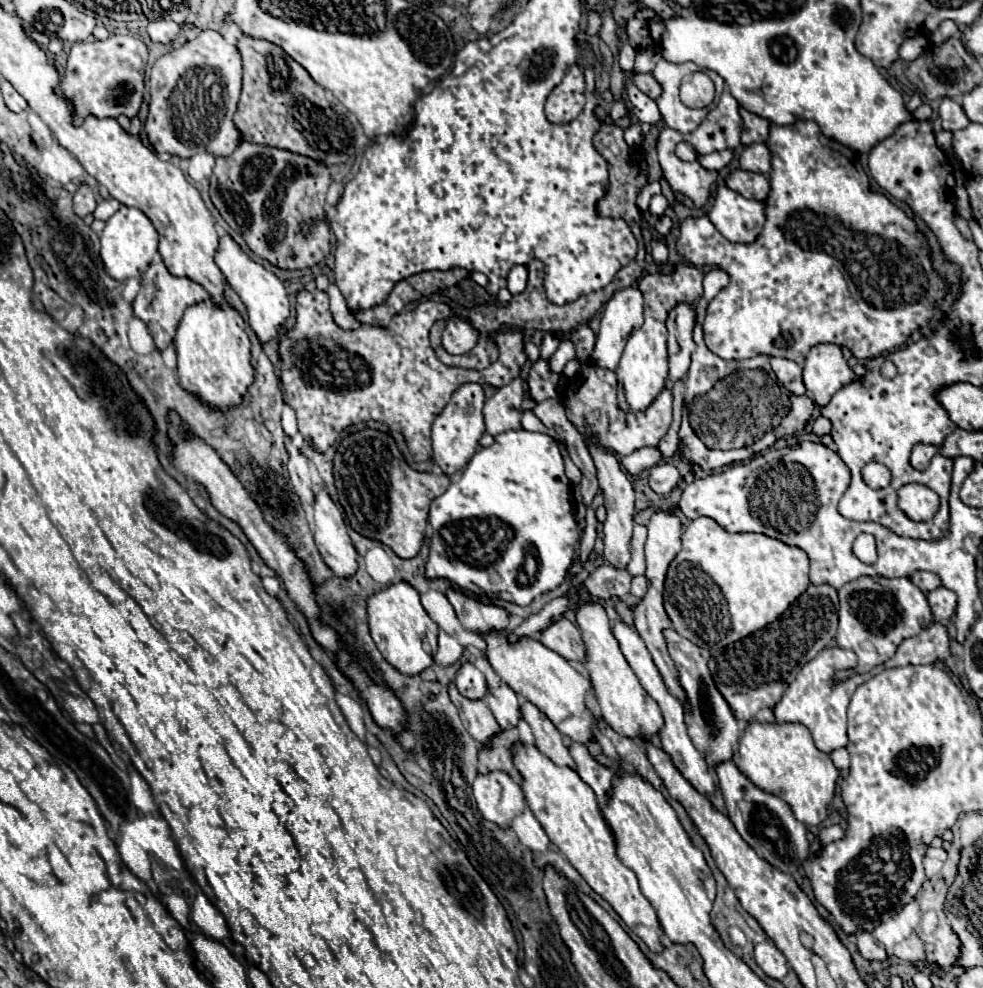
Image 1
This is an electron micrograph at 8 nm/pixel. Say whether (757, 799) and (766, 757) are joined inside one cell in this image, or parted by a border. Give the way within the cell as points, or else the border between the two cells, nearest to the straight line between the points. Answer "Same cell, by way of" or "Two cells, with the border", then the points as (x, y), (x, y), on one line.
Two cells, with the border (737, 763), (739, 770), (755, 786), (765, 790), (765, 792), (770, 792), (775, 794), (775, 796), (779, 796), (779, 798), (783, 798), (785, 802)

